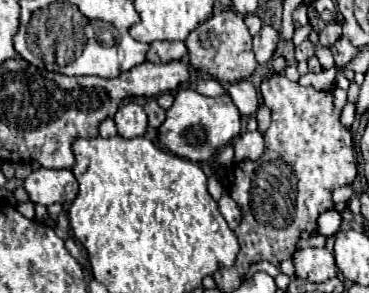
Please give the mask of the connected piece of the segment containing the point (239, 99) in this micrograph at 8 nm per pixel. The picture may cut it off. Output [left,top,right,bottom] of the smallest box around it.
[226,80,258,116]

